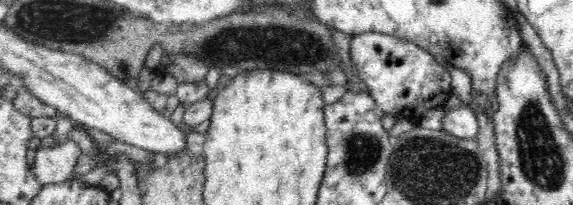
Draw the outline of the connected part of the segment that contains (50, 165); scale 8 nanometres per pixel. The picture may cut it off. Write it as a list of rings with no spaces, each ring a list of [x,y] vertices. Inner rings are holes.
[[[72,140],[61,145],[46,142],[36,150],[31,170],[43,186],[61,183],[73,176],[81,152],[79,144]]]

